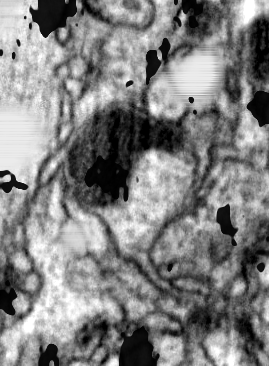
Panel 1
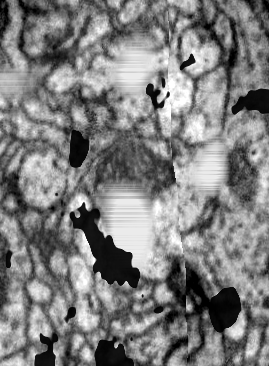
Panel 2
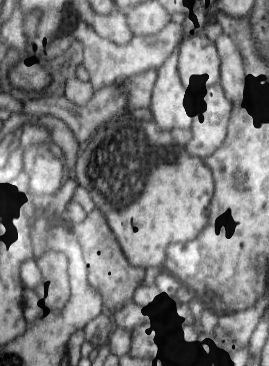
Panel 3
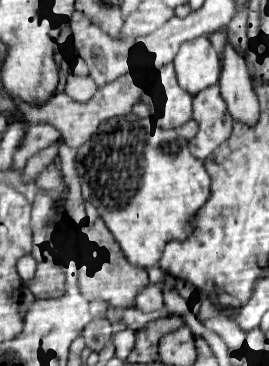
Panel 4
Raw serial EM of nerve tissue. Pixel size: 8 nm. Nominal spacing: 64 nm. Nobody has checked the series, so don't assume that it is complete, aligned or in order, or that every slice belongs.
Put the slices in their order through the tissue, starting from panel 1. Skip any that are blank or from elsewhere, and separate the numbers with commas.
1, 4, 3, 2

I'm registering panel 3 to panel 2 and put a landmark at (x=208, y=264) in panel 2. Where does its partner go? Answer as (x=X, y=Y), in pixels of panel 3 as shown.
(x=209, y=276)

